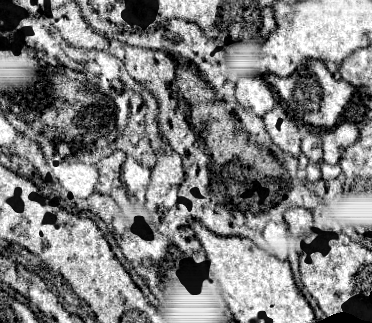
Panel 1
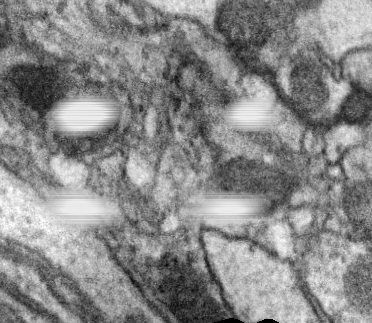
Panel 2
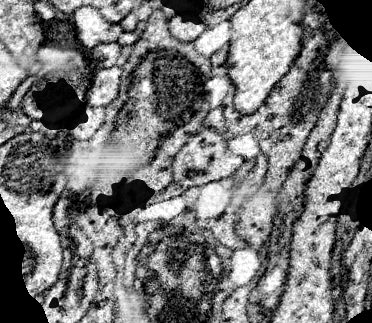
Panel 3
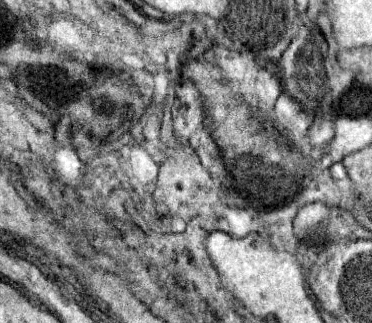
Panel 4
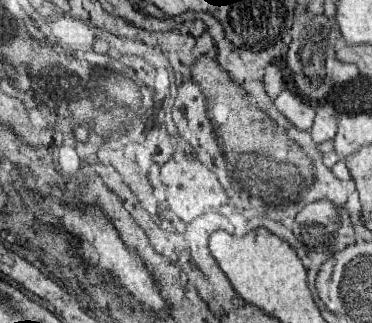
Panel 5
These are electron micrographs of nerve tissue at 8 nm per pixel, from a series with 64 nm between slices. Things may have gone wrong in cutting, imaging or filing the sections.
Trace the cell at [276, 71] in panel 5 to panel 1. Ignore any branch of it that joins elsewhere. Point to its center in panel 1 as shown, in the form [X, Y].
[252, 93]

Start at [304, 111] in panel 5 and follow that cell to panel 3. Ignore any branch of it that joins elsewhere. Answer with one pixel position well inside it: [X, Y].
[105, 87]

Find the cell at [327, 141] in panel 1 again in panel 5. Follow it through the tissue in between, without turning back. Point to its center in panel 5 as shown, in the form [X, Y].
[355, 132]

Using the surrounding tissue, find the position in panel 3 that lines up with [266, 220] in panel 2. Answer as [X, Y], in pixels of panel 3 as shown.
[204, 64]

